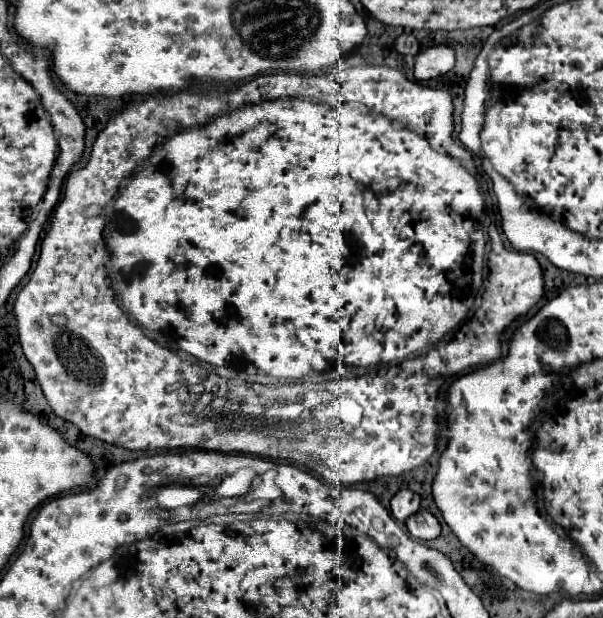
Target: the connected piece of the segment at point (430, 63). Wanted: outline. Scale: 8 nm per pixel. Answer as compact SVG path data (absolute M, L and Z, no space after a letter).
M435 44L423 48L415 56L415 78L419 82L439 78L455 66L455 50L449 44Z

